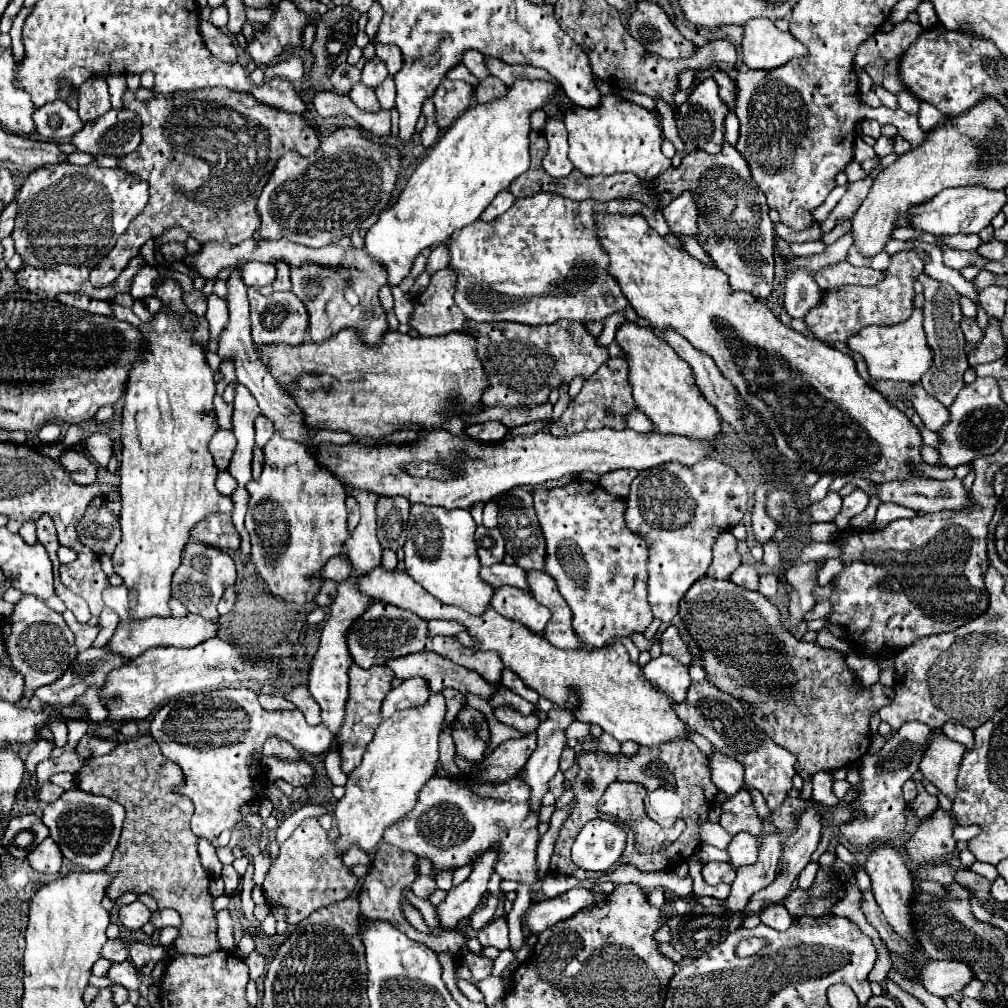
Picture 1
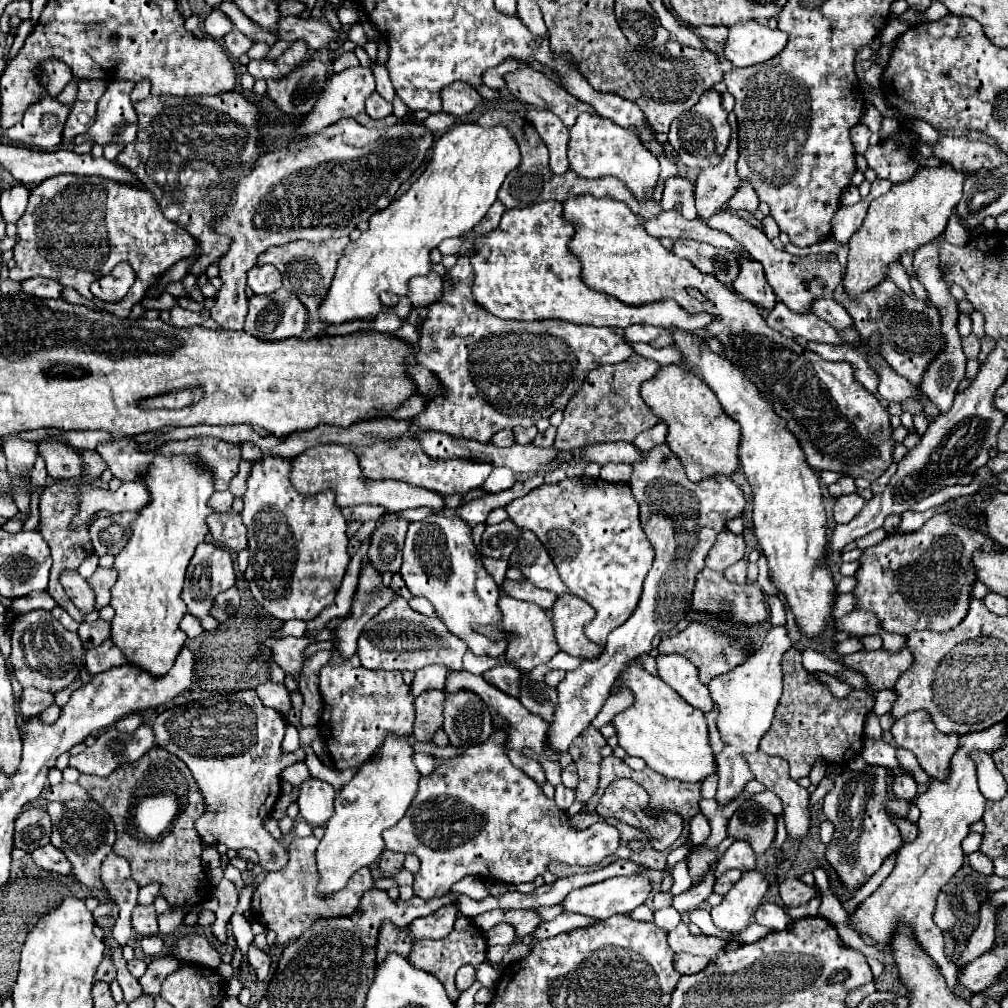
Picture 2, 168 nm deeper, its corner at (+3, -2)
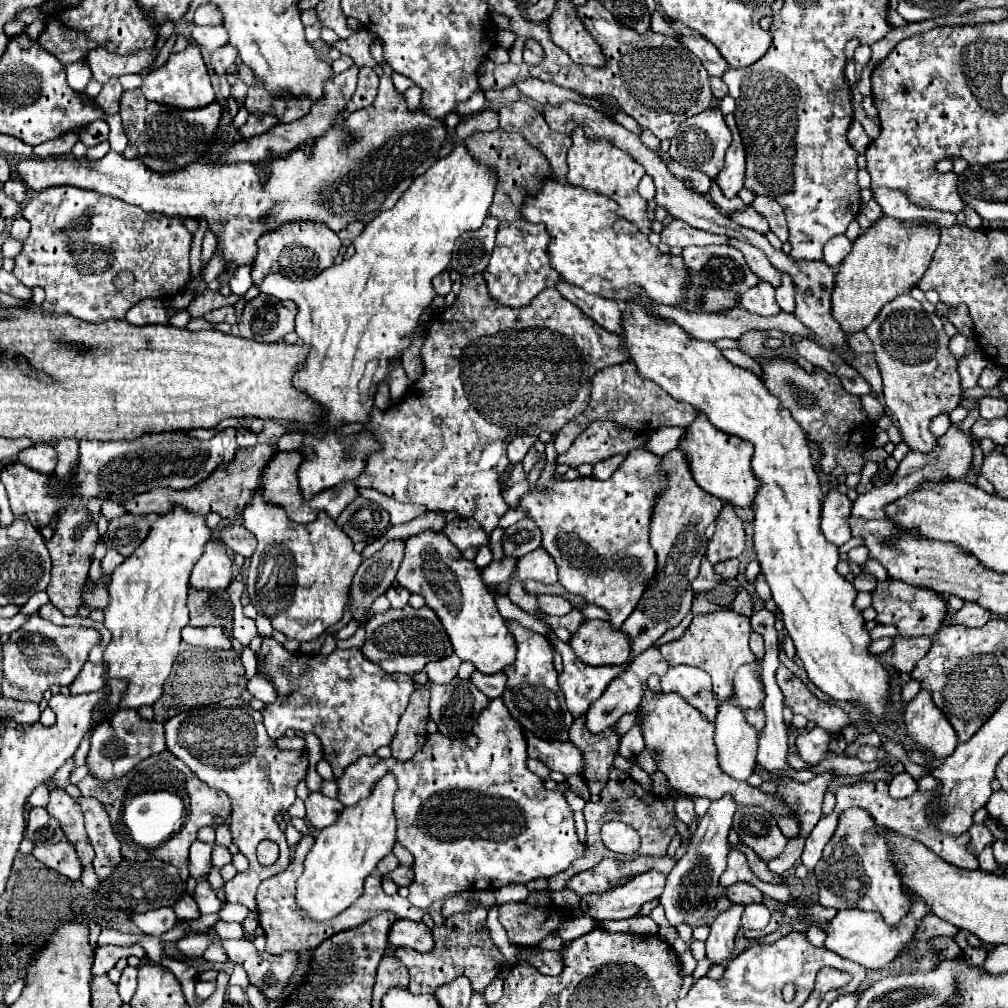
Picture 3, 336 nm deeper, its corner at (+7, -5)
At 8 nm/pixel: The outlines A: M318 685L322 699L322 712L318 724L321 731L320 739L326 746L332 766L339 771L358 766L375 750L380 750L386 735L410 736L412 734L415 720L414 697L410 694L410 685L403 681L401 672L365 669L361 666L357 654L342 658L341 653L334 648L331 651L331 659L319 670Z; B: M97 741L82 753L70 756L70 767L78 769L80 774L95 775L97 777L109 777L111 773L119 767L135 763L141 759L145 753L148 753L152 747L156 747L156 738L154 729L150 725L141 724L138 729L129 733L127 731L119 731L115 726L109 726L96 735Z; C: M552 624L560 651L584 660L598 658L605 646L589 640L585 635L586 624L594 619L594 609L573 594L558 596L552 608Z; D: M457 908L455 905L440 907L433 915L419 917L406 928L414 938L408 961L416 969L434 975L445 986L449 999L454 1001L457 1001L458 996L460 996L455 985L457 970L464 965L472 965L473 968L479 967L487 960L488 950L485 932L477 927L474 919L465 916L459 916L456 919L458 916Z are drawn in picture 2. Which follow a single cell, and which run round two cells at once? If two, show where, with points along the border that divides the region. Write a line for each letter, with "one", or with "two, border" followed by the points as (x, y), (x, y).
A: one
B: one
C: one
D: two, border (456, 919), (452, 929), (442, 938), (414, 940)

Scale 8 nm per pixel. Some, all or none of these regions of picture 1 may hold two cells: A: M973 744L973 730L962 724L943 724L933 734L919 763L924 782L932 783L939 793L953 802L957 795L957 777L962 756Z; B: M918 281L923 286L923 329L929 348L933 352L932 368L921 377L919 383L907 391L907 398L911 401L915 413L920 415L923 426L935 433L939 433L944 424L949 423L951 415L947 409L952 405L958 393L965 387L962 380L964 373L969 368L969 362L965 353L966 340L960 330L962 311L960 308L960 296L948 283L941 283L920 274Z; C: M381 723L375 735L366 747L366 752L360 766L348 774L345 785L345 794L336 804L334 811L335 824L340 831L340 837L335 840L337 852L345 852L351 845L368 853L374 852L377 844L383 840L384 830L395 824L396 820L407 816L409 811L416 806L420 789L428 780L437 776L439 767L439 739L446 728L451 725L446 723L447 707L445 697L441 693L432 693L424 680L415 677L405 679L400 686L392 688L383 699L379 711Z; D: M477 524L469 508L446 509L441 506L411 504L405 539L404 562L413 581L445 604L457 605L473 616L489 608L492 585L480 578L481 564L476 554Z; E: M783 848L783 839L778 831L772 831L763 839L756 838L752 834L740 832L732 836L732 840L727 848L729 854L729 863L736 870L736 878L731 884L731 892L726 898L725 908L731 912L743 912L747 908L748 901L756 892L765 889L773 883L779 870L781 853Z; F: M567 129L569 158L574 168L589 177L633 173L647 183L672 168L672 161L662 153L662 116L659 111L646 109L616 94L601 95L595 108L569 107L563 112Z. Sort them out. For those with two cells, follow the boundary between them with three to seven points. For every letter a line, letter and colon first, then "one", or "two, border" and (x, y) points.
A: two, border (939, 729), (950, 739), (961, 742), (967, 748)
B: two, border (919, 383), (932, 395), (946, 408)
C: two, border (431, 692), (421, 704), (396, 710), (390, 716), (381, 720)
D: one
E: two, border (760, 839), (756, 860), (751, 864), (745, 864), (735, 869)
F: one

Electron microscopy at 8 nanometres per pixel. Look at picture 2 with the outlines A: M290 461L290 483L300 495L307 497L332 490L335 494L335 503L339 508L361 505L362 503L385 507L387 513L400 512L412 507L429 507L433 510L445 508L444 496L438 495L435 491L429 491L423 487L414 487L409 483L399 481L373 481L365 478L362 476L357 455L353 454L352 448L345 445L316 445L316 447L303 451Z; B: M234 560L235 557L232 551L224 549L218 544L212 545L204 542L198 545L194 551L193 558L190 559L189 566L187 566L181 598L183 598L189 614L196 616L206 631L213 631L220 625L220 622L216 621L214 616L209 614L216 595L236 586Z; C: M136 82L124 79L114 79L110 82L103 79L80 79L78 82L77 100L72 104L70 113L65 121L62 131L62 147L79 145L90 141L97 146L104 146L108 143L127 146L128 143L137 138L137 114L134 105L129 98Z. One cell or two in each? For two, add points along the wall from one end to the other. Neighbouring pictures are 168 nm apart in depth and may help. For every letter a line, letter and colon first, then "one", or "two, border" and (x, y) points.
A: one
B: one
C: two, border (108, 82), (96, 103), (93, 122), (83, 134), (79, 134), (73, 140), (74, 143)

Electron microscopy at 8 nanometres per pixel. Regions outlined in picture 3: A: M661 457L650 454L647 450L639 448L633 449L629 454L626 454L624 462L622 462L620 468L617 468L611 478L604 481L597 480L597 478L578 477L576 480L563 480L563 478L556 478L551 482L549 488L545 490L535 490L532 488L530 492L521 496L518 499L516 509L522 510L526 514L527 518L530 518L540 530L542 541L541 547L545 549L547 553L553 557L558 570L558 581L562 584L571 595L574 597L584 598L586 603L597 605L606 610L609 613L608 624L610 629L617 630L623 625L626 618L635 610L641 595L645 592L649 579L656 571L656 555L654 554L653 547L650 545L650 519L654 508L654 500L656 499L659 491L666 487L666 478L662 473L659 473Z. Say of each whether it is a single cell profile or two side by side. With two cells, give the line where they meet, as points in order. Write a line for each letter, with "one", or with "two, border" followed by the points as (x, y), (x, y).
A: one

